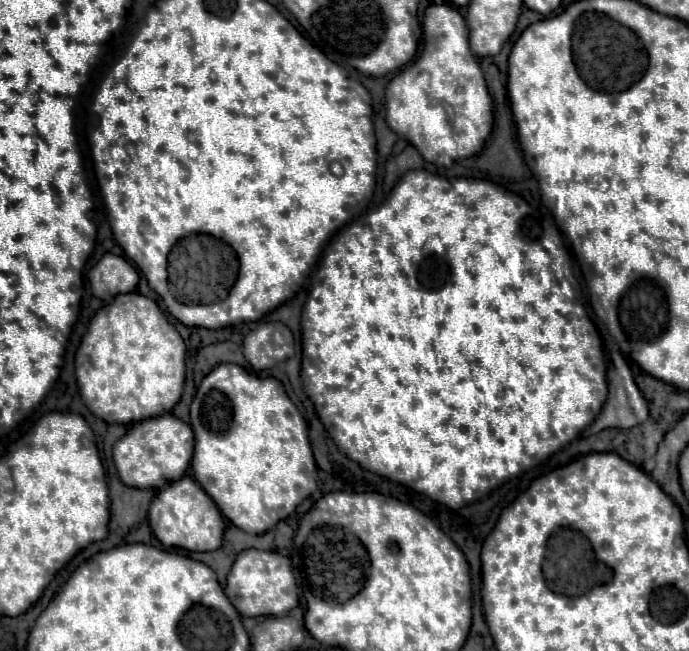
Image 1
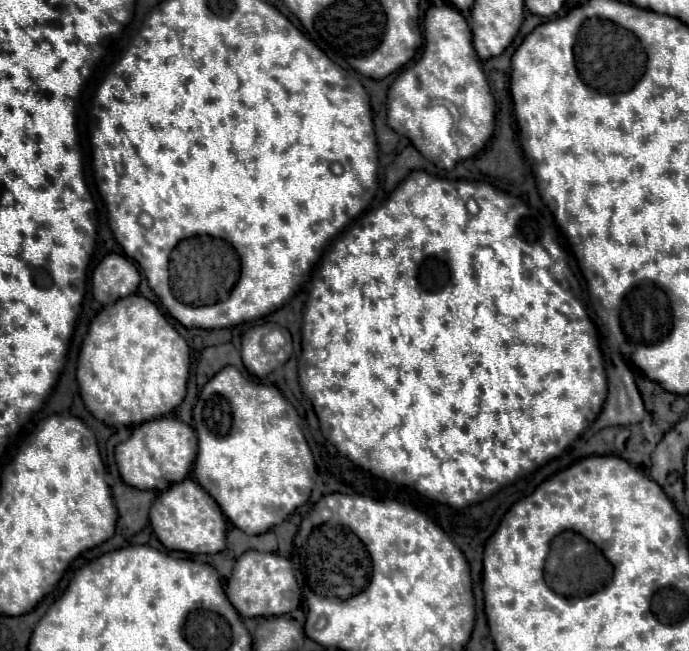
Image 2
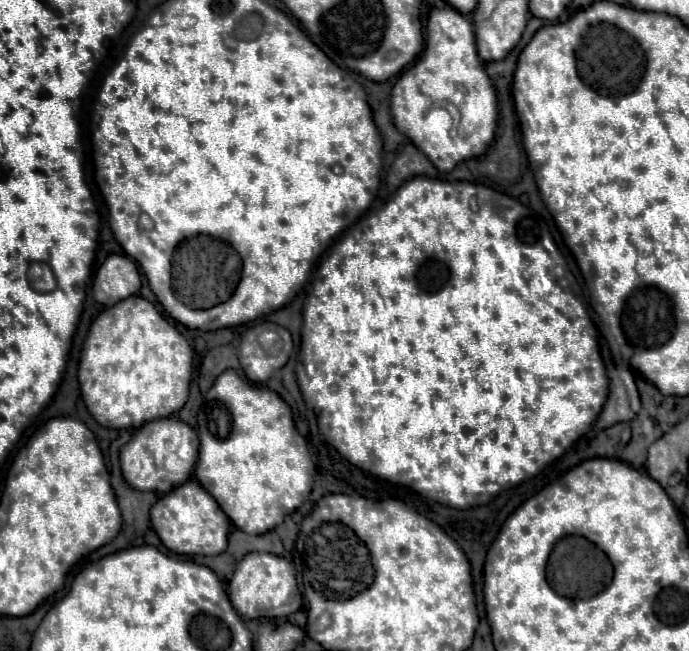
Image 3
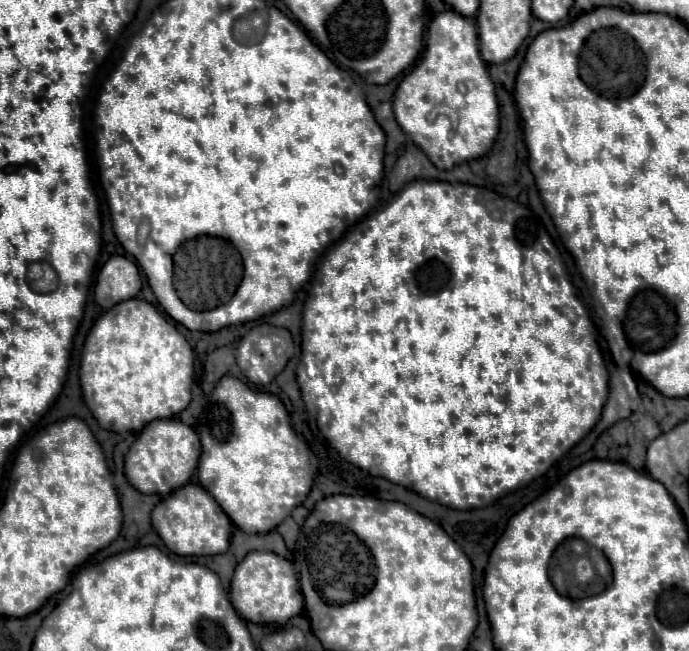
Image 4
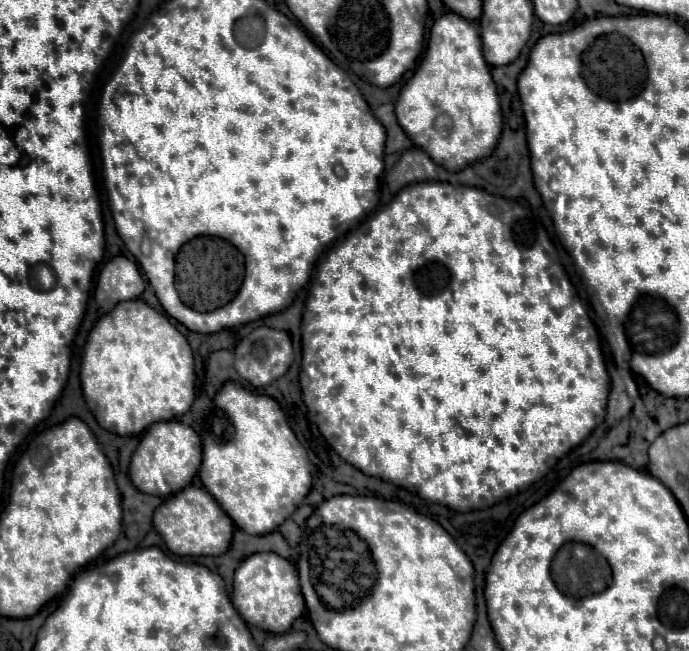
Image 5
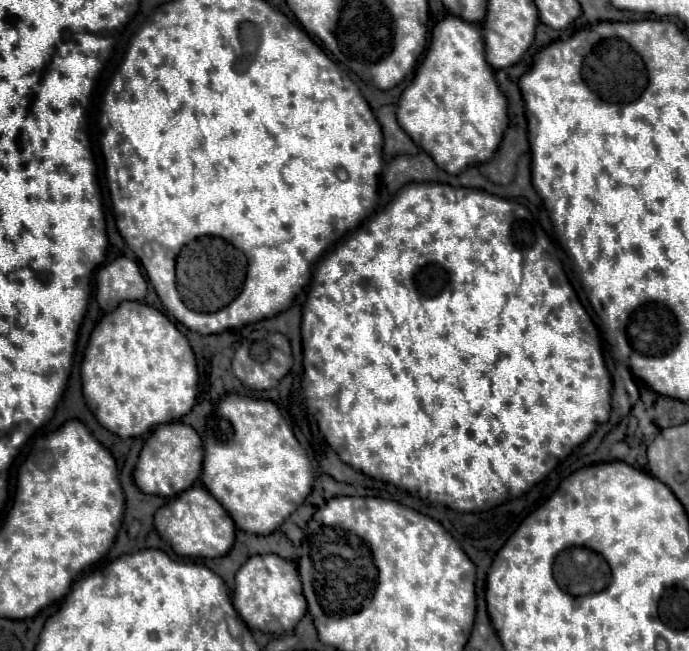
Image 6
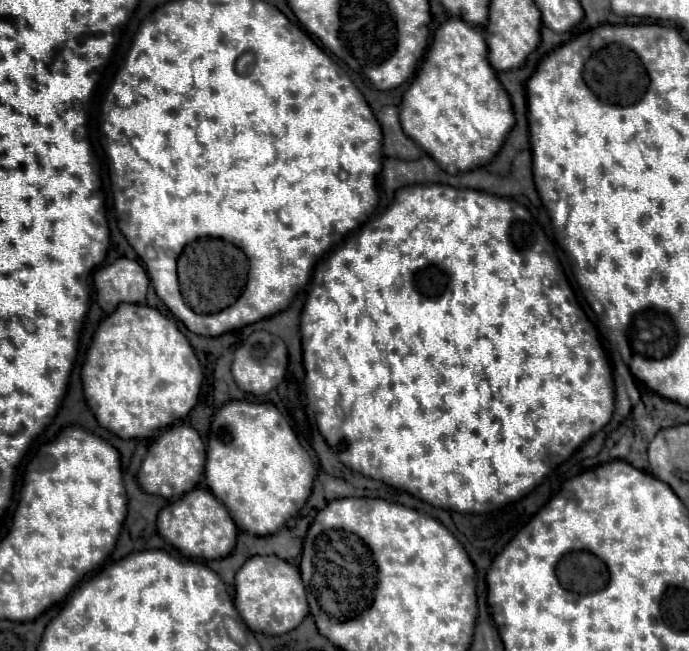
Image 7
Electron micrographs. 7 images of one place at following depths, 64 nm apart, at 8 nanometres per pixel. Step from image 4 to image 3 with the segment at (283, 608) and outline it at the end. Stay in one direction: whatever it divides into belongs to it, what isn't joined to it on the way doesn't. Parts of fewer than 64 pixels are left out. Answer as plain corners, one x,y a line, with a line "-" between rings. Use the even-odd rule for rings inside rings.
250,552
236,566
236,572
228,584
228,596
236,612
246,620
256,618
284,618
300,610
302,594
298,590
294,564
282,556
268,552

